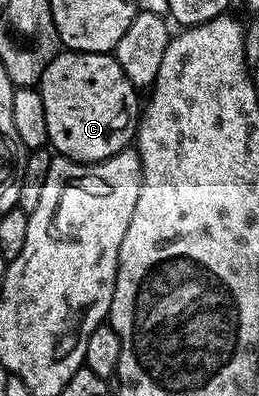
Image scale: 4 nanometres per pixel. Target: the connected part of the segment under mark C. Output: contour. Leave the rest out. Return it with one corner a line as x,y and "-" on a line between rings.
64,49
45,68
37,89
45,110
47,140
56,155
90,164
103,162
132,145
139,129
141,94
121,72
114,53

